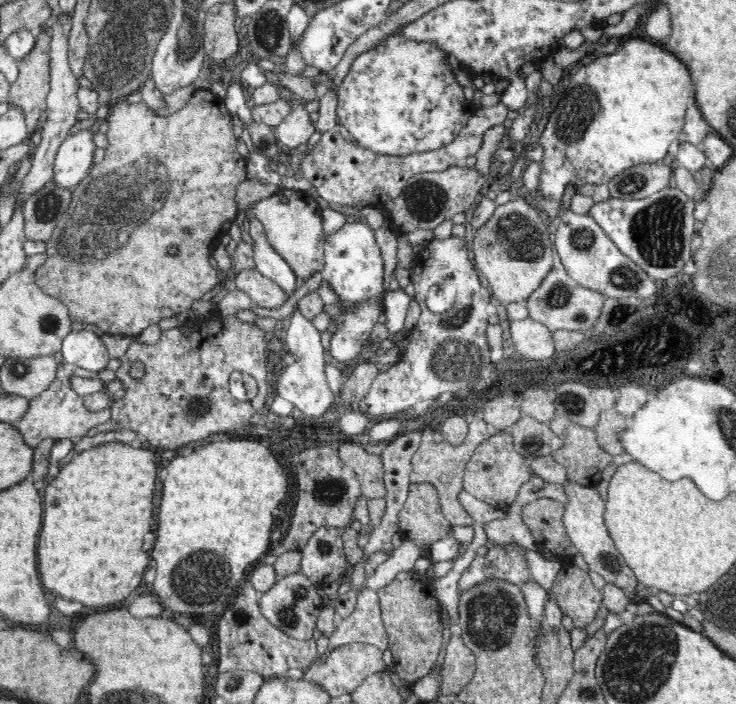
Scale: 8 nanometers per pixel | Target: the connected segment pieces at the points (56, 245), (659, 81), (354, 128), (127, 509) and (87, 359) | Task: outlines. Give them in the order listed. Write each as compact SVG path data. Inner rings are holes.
M210 89L196 90L192 98L186 102L186 106L170 116L160 116L156 110L150 110L144 101L138 104L130 104L127 100L118 100L114 106L108 105L104 110L104 120L108 123L108 131L105 133L108 144L104 149L104 158L100 162L92 161L92 166L88 166L88 176L84 177L71 193L72 204L70 208L60 216L56 222L56 228L52 231L47 240L47 259L44 266L40 266L36 272L36 281L39 288L51 298L57 299L68 309L73 322L94 324L100 327L104 334L124 335L136 337L140 335L148 326L157 324L162 318L174 316L176 313L188 310L193 303L208 293L216 284L221 272L216 268L214 261L210 261L210 253L217 243L226 240L226 237L235 232L235 225L240 220L240 213L235 202L235 192L237 186L247 180L246 162L247 160L238 153L236 147L236 136L232 129L231 114L224 101L218 96L214 96ZM170 246L176 246L177 255L170 254Z
M630 38L630 40L624 40L620 44L620 48L612 56L598 57L598 60L595 59L593 61L594 64L590 64L590 66L585 65L576 70L572 80L570 80L570 84L566 86L558 106L556 106L545 123L544 131L540 133L538 143L543 146L543 156L538 186L547 195L548 200L558 200L561 203L564 194L568 193L566 190L574 190L574 188L580 187L580 182L591 183L594 186L600 183L607 185L612 177L619 175L631 166L662 162L667 152L673 149L685 121L688 100L690 100L692 92L694 92L693 82L690 80L690 76L688 76L689 70L686 70L684 63L674 53L662 48L662 44L658 46L658 44L652 44L652 42L642 40L642 38Z
M405 34L386 37L375 47L361 52L337 88L337 118L360 145L382 155L407 155L436 150L450 144L475 113L458 84L448 56L432 42L408 38Z
M123 442L101 443L95 447L89 447L88 450L76 454L60 472L54 480L46 486L44 492L42 524L39 534L37 535L37 574L40 577L41 584L44 588L48 588L52 592L59 594L64 599L76 600L83 606L90 608L104 608L104 606L114 606L120 604L124 598L130 596L130 592L134 588L138 588L144 568L148 566L148 554L142 550L144 544L144 536L148 532L152 532L152 495L156 490L156 467L157 457L152 449L144 449L140 445L132 446Z
M85 329L70 332L61 343L61 353L66 363L92 372L106 370L109 359L108 349L101 337Z

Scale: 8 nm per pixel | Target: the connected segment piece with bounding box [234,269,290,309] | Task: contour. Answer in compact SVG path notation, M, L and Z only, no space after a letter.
M257 269L242 270L234 278L234 284L256 305L267 309L276 309L290 299L276 282L265 278Z

